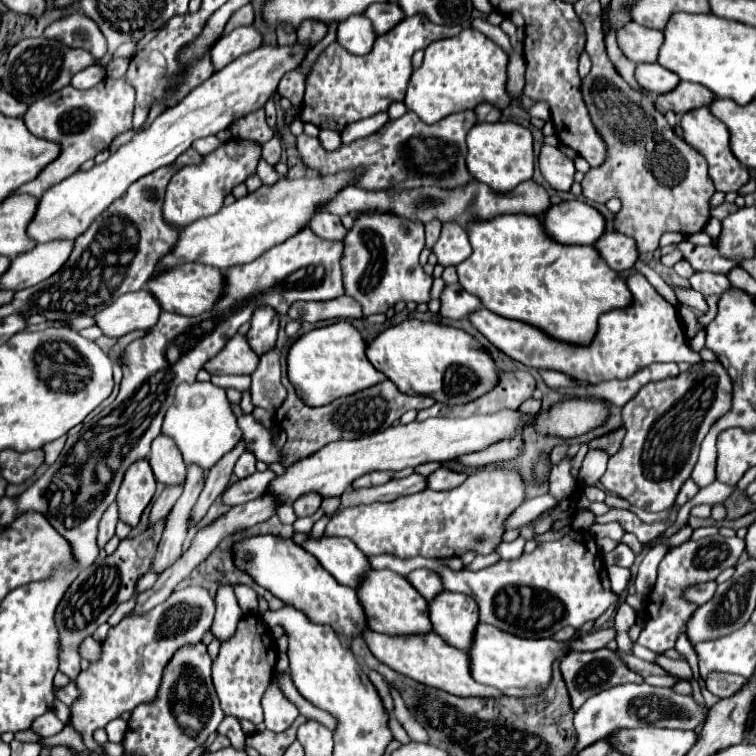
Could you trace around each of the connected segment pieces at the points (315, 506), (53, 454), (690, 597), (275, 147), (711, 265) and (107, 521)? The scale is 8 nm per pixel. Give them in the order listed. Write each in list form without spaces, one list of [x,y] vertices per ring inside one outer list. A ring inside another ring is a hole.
[[[308,493],[308,495],[300,497],[292,507],[294,507],[294,513],[296,513],[298,517],[312,517],[312,515],[320,509],[320,501],[322,501],[320,495]]]
[[[64,435],[56,439],[56,441],[48,443],[48,447],[44,447],[44,451],[46,451],[46,463],[54,463],[54,461],[58,459],[58,455],[60,455],[60,451],[62,451],[62,447],[64,447],[66,439],[67,435]]]
[[[706,581],[706,583],[698,583],[698,585],[692,585],[684,591],[684,599],[694,603],[694,605],[702,605],[706,603],[708,599],[712,599],[716,591],[716,581]]]
[[[274,135],[271,140],[262,144],[262,158],[272,166],[275,166],[280,161],[281,152],[282,146],[277,135]]]
[[[690,241],[678,245],[684,257],[692,263],[694,271],[710,271],[710,273],[728,273],[736,263],[728,263],[722,255],[716,255],[716,247],[696,247]]]
[[[112,503],[106,513],[102,515],[102,521],[100,521],[100,531],[98,531],[98,545],[104,547],[106,541],[114,535],[114,529],[116,529],[116,523],[118,523],[118,505]]]

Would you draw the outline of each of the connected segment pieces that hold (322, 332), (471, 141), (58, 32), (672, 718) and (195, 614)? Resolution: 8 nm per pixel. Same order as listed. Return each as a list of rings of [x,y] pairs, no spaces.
[[[338,321],[334,325],[304,333],[288,351],[288,379],[296,387],[300,399],[312,407],[354,395],[366,387],[374,387],[386,381],[386,375],[372,367],[366,357],[366,347],[368,345],[362,333],[348,321]]]
[[[504,121],[504,123],[478,123],[468,133],[468,169],[472,171],[474,179],[486,183],[498,193],[512,191],[518,183],[532,179],[534,175],[534,147],[532,147],[532,133],[530,129]]]
[[[74,13],[70,17],[58,19],[44,29],[46,39],[58,39],[68,47],[82,47],[90,51],[96,59],[106,55],[106,39],[100,33],[98,25],[88,19],[84,13]]]
[[[624,683],[616,685],[608,691],[600,691],[592,695],[574,715],[574,727],[578,733],[576,751],[592,745],[594,741],[610,735],[618,729],[636,729],[636,727],[666,727],[666,729],[694,729],[702,719],[706,719],[706,711],[702,711],[694,699],[688,695],[678,695],[670,689],[652,687],[648,683]]]
[[[192,585],[186,589],[176,589],[164,603],[156,605],[146,615],[126,615],[116,627],[110,629],[102,643],[100,661],[92,663],[74,679],[80,695],[70,705],[68,725],[74,727],[90,751],[102,753],[94,741],[96,729],[106,727],[108,721],[120,717],[124,711],[132,711],[136,705],[156,697],[162,671],[168,663],[168,657],[172,657],[172,651],[184,643],[202,641],[204,631],[212,625],[212,619],[212,595],[206,589]]]

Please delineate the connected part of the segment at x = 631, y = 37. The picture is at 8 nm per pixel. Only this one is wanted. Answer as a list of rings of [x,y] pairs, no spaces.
[[[634,21],[628,23],[628,27],[624,27],[624,31],[620,31],[620,35],[618,35],[618,47],[636,65],[656,63],[662,45],[664,45],[662,31],[648,29]]]

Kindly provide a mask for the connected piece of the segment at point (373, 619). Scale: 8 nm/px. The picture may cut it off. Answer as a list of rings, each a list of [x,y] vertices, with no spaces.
[[[372,571],[364,583],[360,583],[358,591],[360,603],[364,603],[364,611],[368,617],[368,625],[372,631],[384,635],[424,635],[432,631],[428,601],[404,579],[392,571]]]

